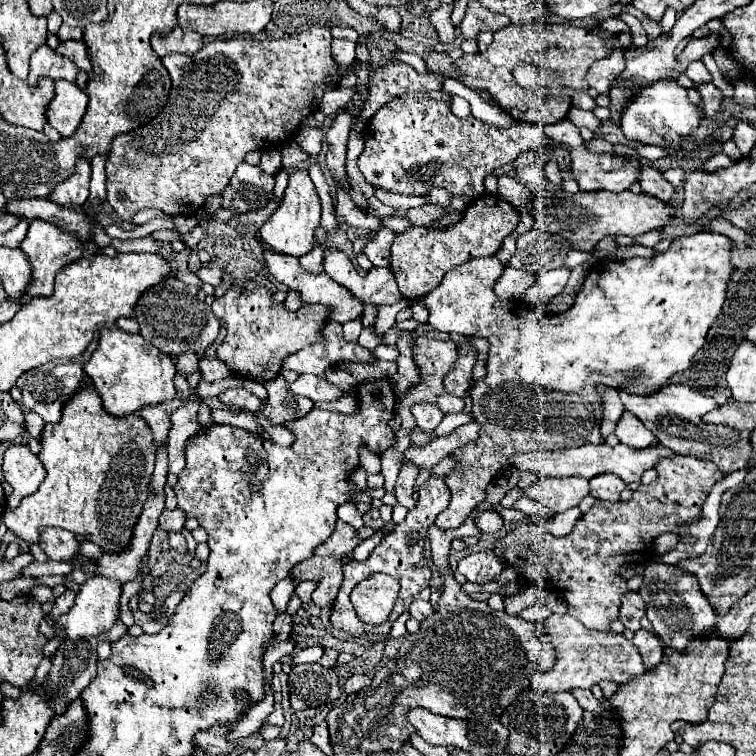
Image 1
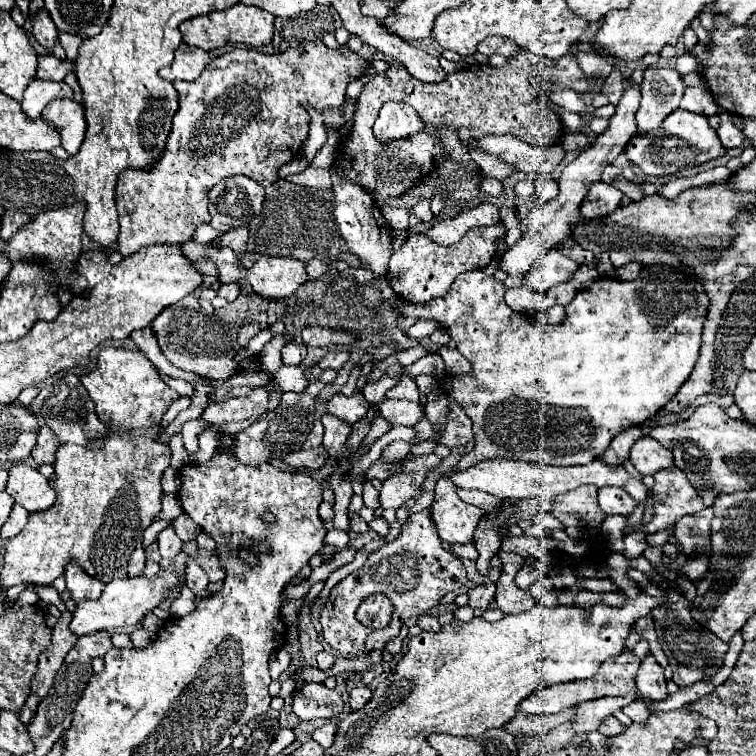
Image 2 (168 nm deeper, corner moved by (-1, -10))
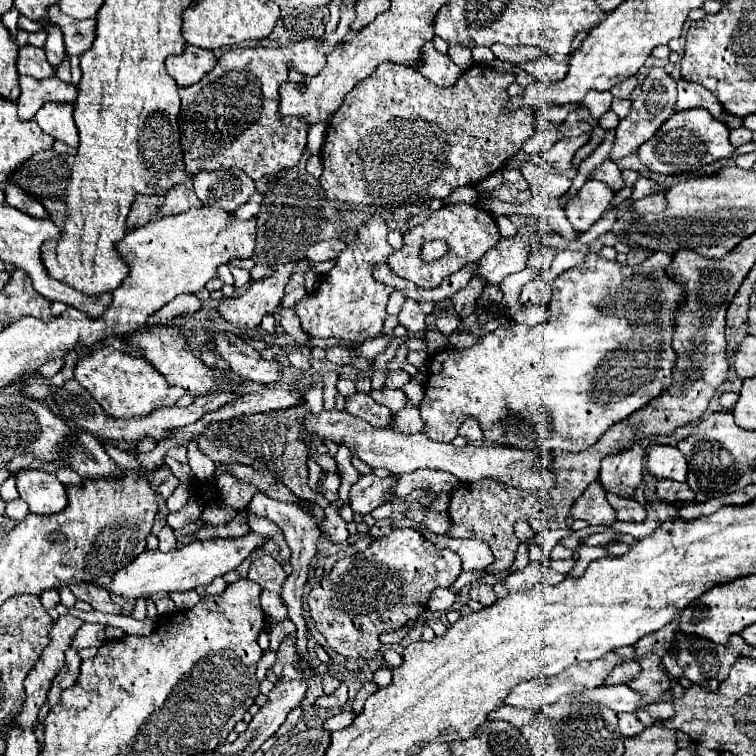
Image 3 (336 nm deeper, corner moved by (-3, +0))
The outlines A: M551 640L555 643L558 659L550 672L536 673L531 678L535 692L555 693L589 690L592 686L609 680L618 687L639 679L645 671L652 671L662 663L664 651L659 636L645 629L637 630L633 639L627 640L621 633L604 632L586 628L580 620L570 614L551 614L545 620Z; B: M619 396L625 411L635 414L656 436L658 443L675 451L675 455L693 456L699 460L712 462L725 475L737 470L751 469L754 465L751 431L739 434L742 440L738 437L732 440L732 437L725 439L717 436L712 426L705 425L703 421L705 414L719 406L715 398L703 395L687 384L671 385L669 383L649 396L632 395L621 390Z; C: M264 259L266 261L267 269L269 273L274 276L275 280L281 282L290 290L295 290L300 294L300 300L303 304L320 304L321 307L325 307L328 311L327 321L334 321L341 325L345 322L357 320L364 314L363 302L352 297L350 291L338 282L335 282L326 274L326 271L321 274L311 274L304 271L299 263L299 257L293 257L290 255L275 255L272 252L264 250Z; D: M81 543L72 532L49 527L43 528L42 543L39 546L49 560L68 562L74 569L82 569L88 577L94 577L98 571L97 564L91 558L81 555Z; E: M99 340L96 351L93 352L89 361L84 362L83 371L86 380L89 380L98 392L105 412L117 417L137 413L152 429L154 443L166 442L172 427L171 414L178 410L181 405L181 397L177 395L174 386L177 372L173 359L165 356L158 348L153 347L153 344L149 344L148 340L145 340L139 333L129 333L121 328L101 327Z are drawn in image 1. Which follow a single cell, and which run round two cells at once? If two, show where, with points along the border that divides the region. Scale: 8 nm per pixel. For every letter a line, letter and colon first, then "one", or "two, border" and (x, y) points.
A: two, border (630, 641), (637, 648), (646, 670)
B: one
C: one
D: one
E: two, border (177, 395), (164, 403), (159, 403), (155, 406), (145, 406), (136, 412)

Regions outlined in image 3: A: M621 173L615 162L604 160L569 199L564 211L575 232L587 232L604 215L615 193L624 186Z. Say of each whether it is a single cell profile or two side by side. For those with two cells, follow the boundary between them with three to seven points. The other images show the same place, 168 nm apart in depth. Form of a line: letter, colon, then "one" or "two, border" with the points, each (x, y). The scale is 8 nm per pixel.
A: two, border (589, 178), (603, 181), (614, 193)

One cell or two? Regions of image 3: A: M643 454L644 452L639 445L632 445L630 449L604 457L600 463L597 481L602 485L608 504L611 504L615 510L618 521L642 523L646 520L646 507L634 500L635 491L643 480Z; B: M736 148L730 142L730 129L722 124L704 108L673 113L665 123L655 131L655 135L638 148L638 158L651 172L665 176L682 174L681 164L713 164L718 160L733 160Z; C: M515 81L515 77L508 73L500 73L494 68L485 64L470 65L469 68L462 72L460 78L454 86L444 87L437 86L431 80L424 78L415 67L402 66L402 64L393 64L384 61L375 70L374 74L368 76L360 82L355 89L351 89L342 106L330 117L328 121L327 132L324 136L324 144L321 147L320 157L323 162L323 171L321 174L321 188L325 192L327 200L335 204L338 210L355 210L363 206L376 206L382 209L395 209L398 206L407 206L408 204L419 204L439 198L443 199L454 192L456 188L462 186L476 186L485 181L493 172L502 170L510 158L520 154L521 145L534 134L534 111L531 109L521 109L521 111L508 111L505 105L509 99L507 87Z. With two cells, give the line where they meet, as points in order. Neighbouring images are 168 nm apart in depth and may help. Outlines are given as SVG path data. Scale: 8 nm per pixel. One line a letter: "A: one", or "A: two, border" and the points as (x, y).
A: two, border (606, 493), (614, 492), (617, 495), (633, 499)
B: one
C: one

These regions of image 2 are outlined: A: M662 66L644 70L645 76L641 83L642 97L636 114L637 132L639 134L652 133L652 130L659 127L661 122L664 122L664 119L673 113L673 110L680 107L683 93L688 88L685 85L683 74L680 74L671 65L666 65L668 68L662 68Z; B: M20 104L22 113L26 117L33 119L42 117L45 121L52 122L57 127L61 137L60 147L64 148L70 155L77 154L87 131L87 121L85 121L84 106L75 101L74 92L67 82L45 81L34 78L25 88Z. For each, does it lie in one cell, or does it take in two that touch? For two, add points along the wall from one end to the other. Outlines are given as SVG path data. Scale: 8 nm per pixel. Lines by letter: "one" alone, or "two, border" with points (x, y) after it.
A: one
B: two, border (73, 99), (71, 97), (53, 99), (41, 111), (40, 116)

